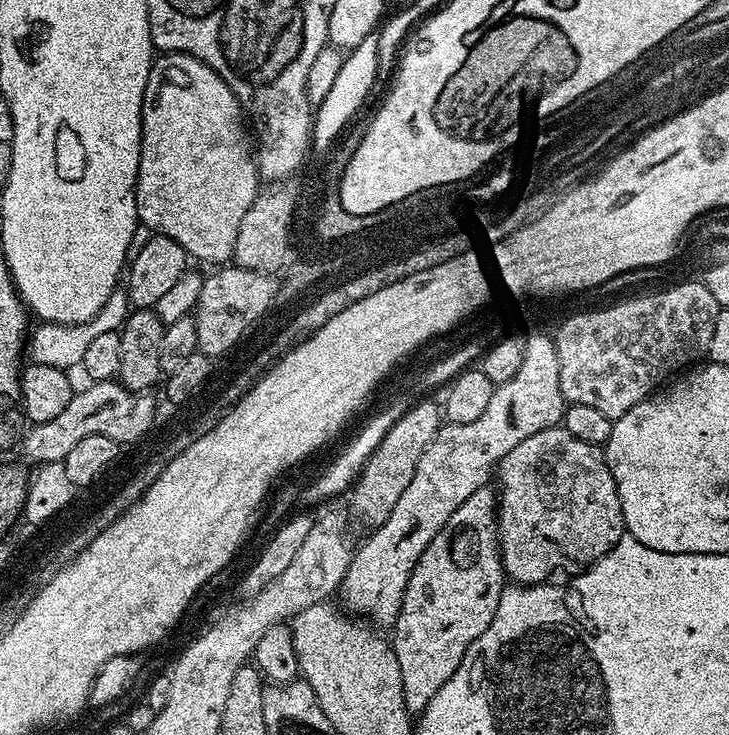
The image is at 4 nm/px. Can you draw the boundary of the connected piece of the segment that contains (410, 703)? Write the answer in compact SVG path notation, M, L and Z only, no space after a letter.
M485 486L474 490L474 494L470 494L470 498L466 498L466 502L462 502L462 506L450 514L450 522L446 522L446 526L434 534L434 542L422 550L422 558L418 558L410 574L410 582L406 586L406 594L394 625L396 633L390 636L398 666L402 670L404 701L409 713L423 712L430 698L434 698L434 694L438 694L438 690L442 690L442 686L452 677L454 670L458 670L466 650L479 638L482 630L490 626L498 610L498 602L506 587L506 577L500 557L500 537L496 534L498 496L490 489Z

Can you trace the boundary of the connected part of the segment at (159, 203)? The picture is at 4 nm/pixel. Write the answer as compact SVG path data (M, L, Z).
M166 52L153 59L142 106L142 138L136 179L136 214L139 223L149 228L147 230L149 233L174 238L174 242L178 242L178 246L182 246L182 250L187 252L193 261L201 260L204 264L212 264L211 266L224 266L232 260L234 242L238 242L238 226L242 226L242 217L246 214L246 210L250 210L254 198L261 191L262 181L256 167L253 145L248 145L250 132L249 129L248 132L244 129L244 120L246 124L246 113L234 90L230 90L230 86L226 86L224 79L213 68L206 66L206 62L185 52Z

